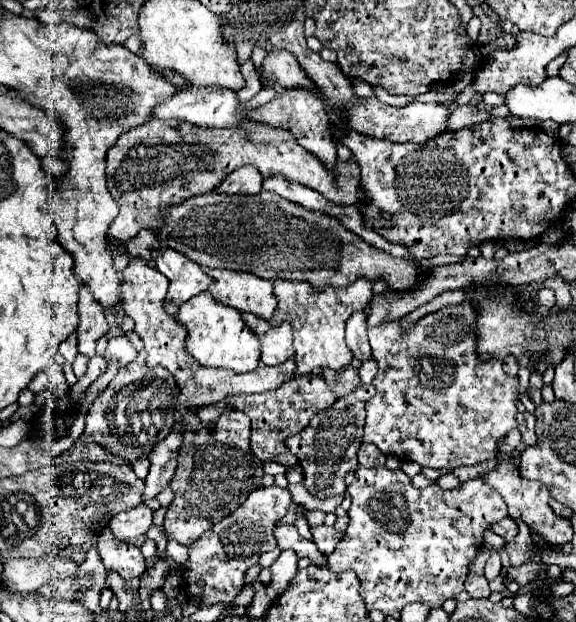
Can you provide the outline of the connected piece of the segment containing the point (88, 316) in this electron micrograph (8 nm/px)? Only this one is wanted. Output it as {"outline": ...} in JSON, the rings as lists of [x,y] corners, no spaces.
{"outline":[[[80,284],[80,324],[78,324],[78,352],[88,358],[94,356],[96,340],[108,332],[106,308],[92,296],[88,284]]]}

